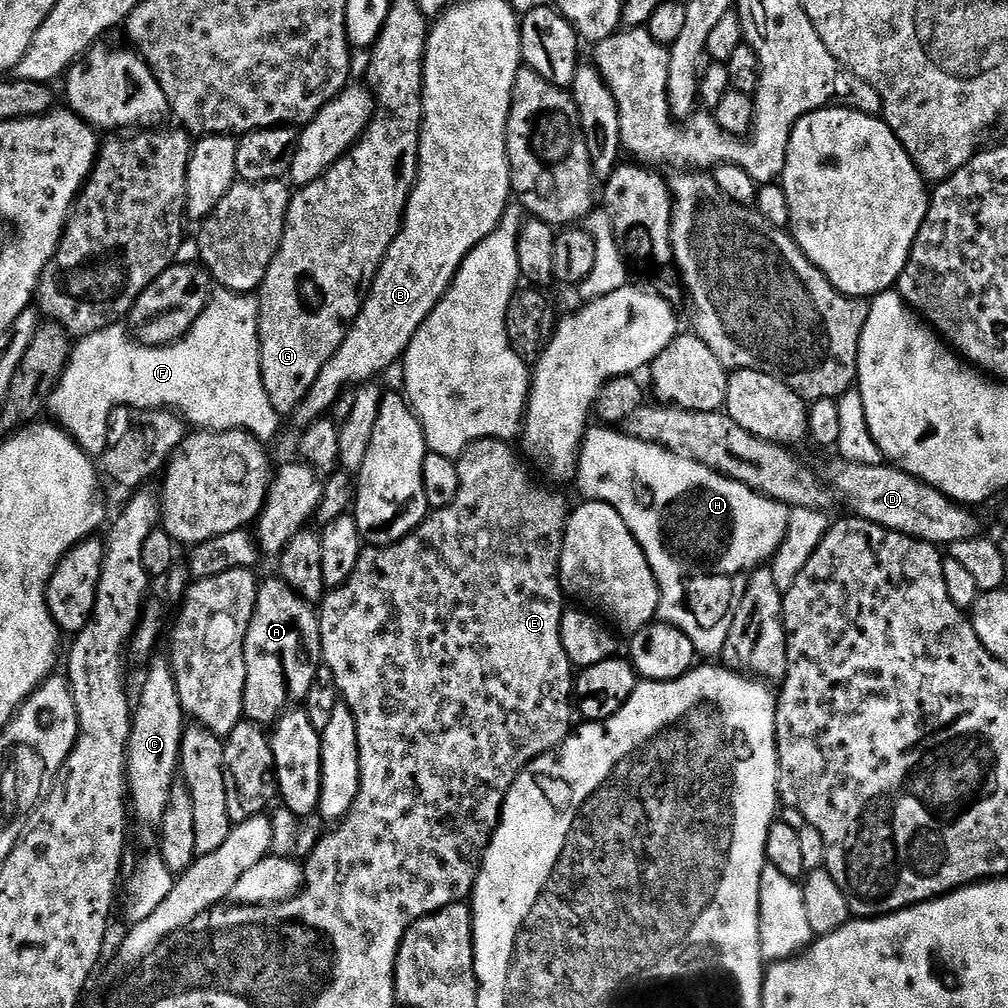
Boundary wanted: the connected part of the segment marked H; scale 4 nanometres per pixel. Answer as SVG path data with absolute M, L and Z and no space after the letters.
M592 426L585 432L584 443L580 446L580 459L576 465L574 484L580 487L580 492L584 495L581 497L585 501L600 500L603 504L608 504L614 510L618 510L622 522L626 522L630 534L634 534L638 546L646 554L646 558L650 562L650 570L660 587L659 619L665 624L673 624L675 628L682 630L682 634L686 634L690 638L690 642L694 642L697 653L701 657L708 656L704 658L716 658L723 653L726 638L730 634L732 613L736 611L736 602L740 599L741 592L744 591L746 578L751 576L757 568L767 565L769 563L768 559L777 551L773 562L770 562L771 574L774 575L774 582L777 583L778 590L782 593L788 592L790 586L793 585L794 578L801 573L802 567L806 566L806 562L813 556L813 552L819 546L821 538L825 536L832 524L831 519L828 520L826 516L828 514L821 509L795 508L790 510L788 505L780 504L778 501L770 499L769 496L756 492L750 486L742 486L742 482L731 480L729 476L724 476L721 472L715 472L710 466L702 466L690 458L674 454L657 444L642 442L638 438L629 436L612 426Z

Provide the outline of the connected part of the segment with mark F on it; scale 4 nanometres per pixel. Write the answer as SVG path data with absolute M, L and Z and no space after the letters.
M217 287L212 293L212 297L208 299L208 305L202 317L202 329L204 328L204 340L200 340L197 344L188 345L188 342L178 344L167 344L165 348L147 348L132 339L127 327L113 326L95 332L89 336L83 337L73 347L72 356L68 360L68 368L62 374L60 385L54 390L50 401L50 416L55 423L59 424L64 431L69 432L76 439L82 451L87 452L93 458L103 457L105 450L110 447L110 439L108 440L108 415L115 408L120 408L123 404L129 404L135 410L147 410L150 408L166 408L175 410L177 413L185 414L192 408L192 403L196 400L196 395L204 396L204 424L203 427L208 430L246 430L252 436L256 436L259 440L271 442L276 436L276 431L279 430L282 424L282 417L276 413L274 406L270 406L268 395L264 389L262 382L262 374L260 373L260 302L255 295L246 293L236 293L230 289Z

